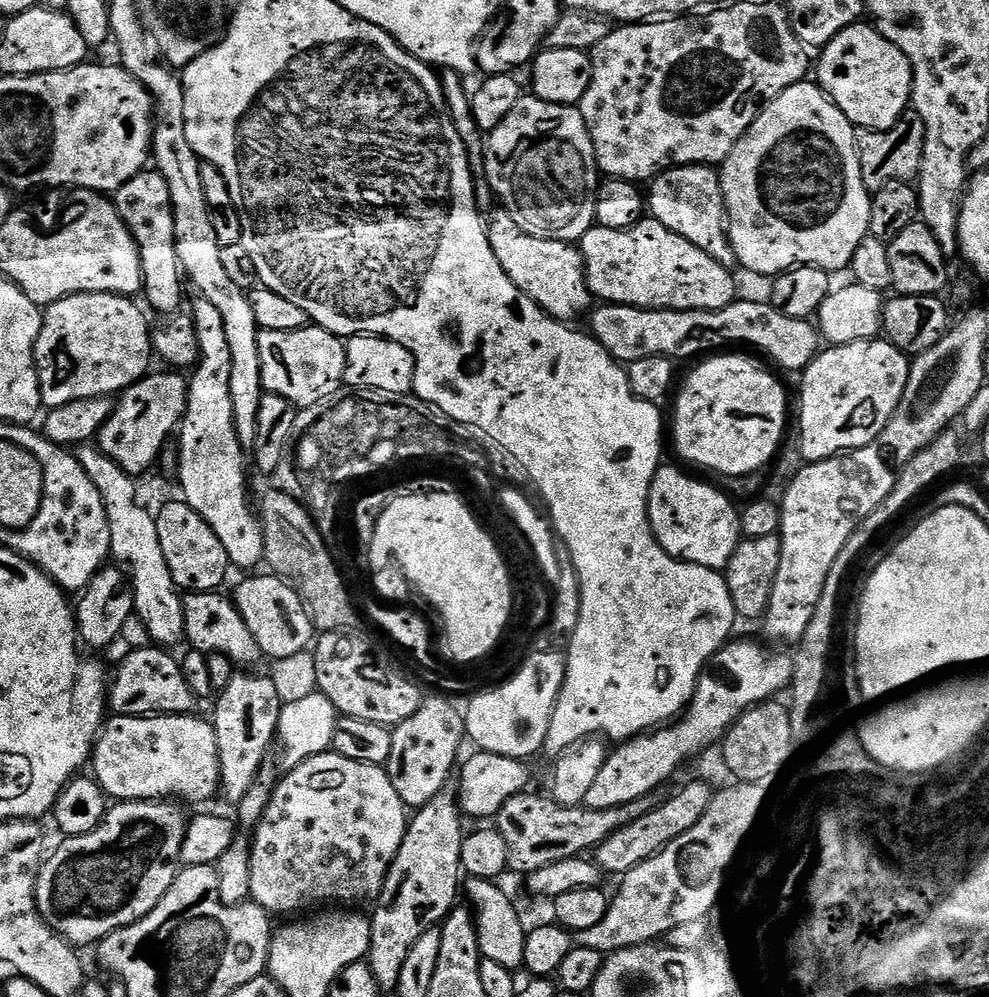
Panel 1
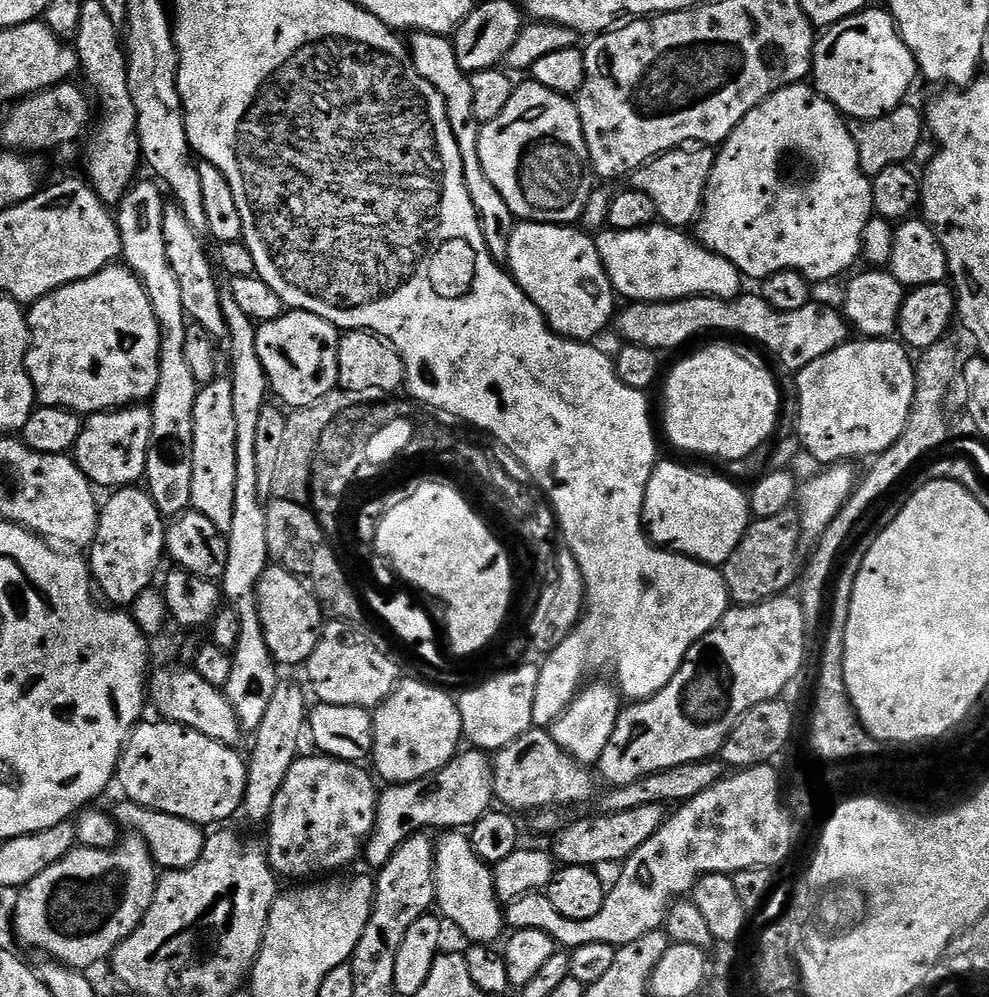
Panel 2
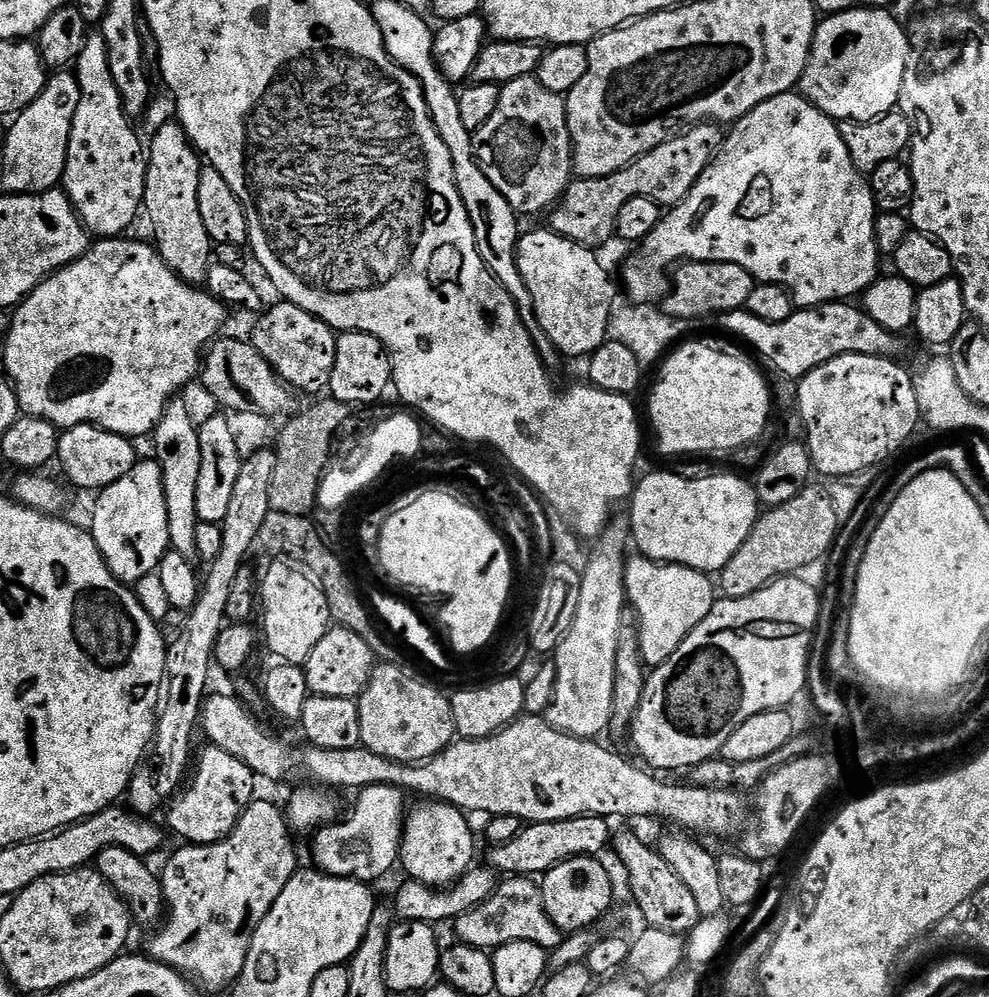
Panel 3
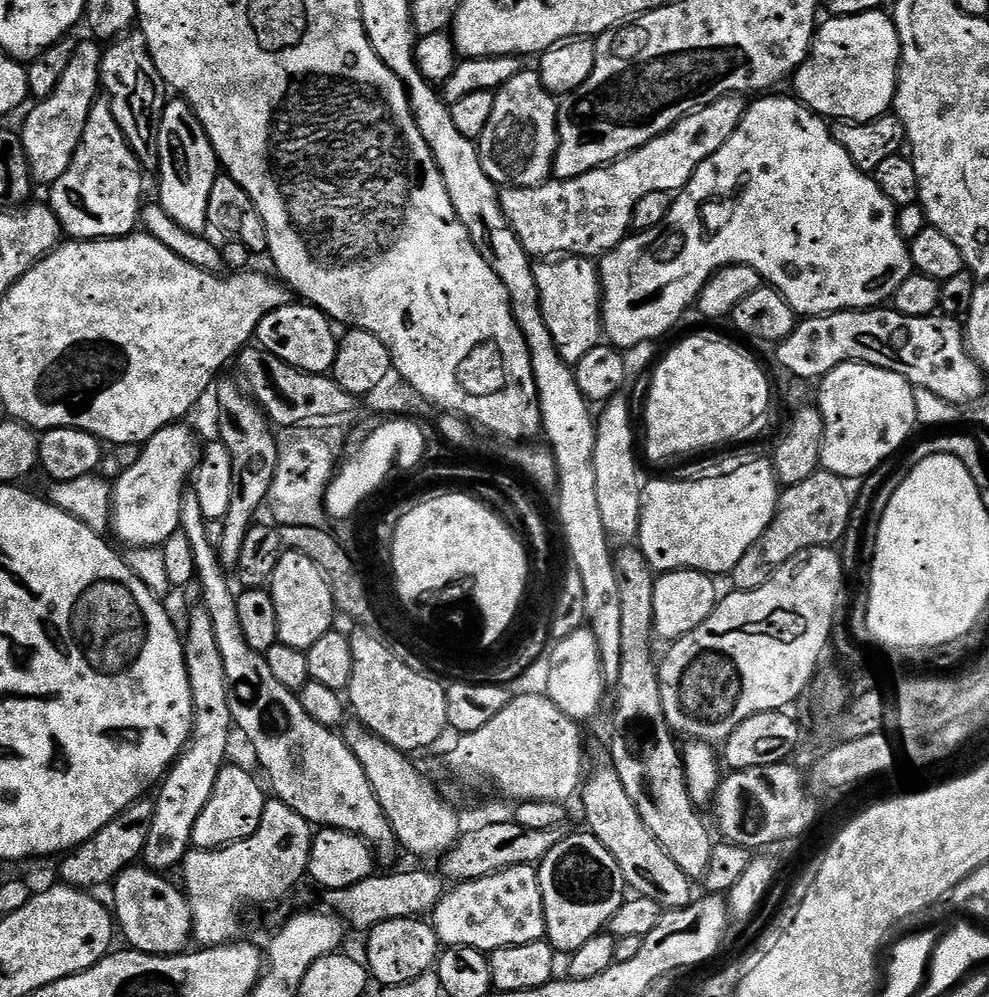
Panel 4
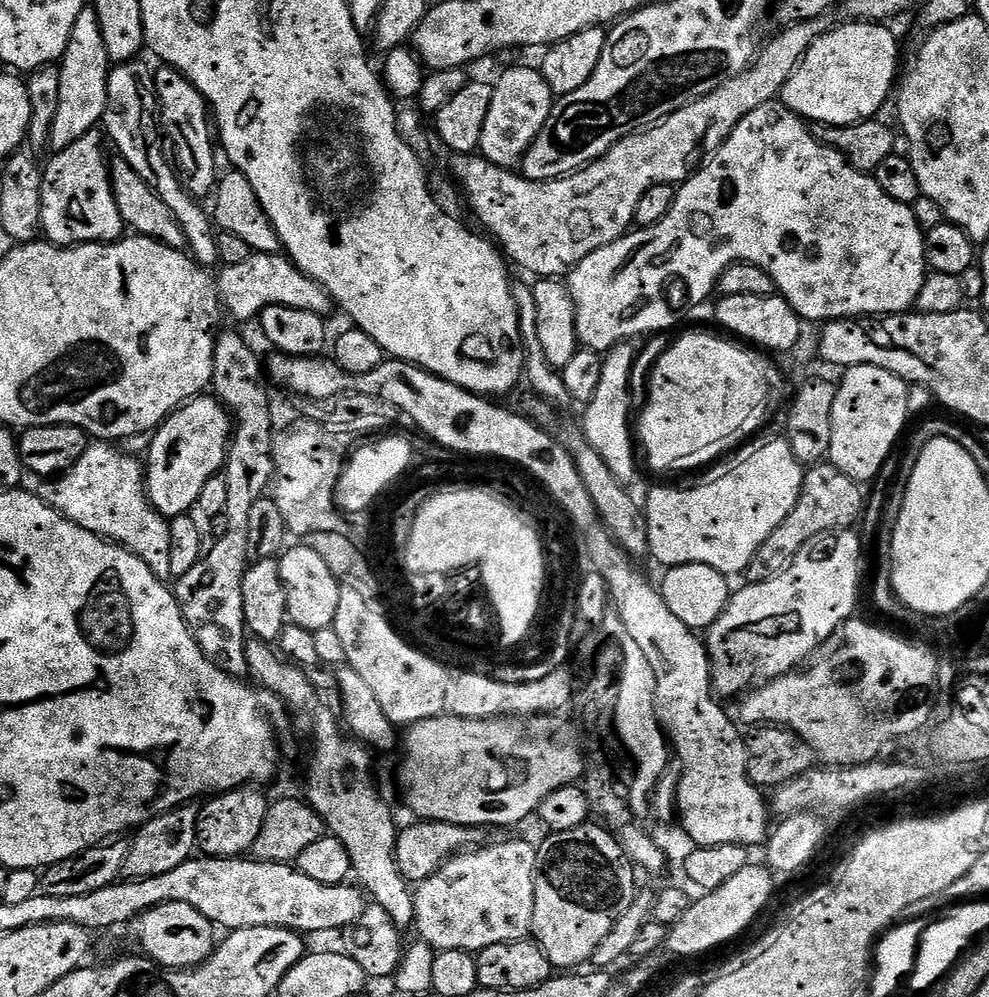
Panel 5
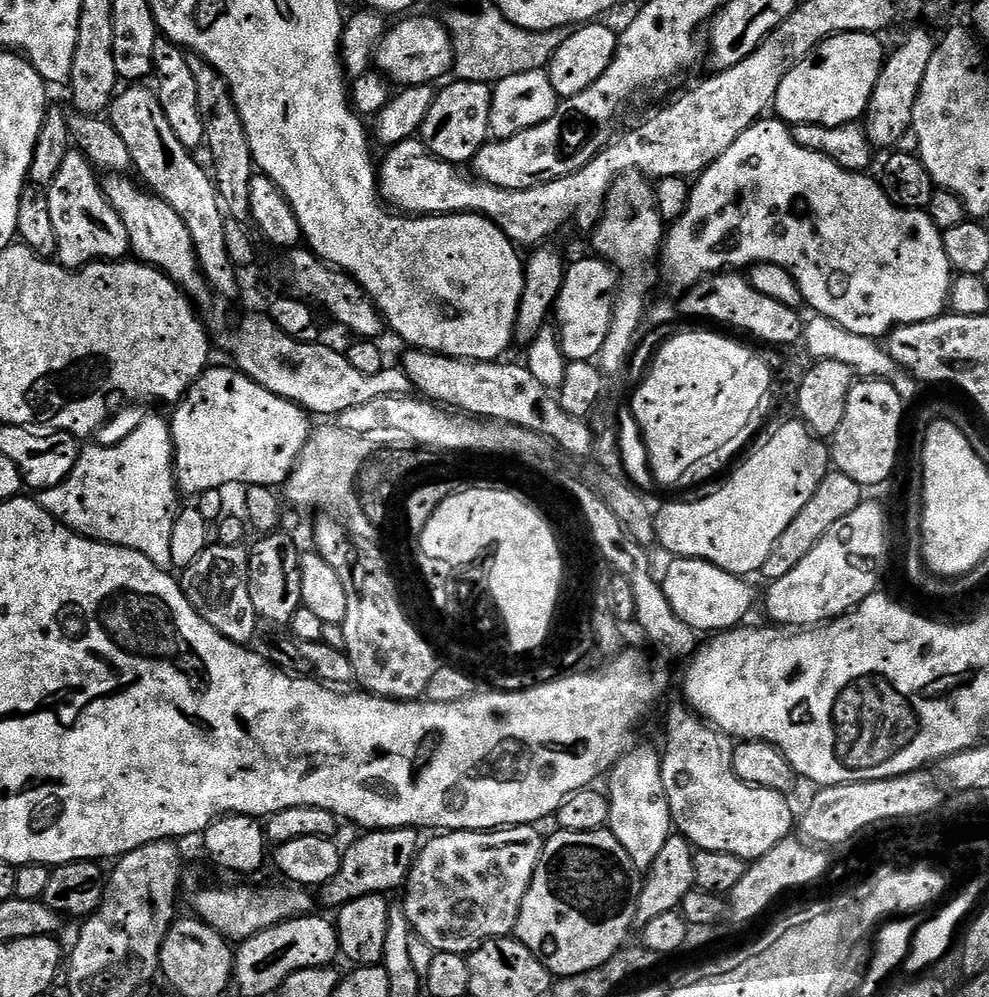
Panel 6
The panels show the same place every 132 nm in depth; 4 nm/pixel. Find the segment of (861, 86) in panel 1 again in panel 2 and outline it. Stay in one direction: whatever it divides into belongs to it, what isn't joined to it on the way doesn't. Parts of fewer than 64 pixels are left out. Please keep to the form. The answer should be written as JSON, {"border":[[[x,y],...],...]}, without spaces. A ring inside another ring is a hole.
{"border":[[[869,6],[834,27],[815,41],[812,49],[811,79],[820,95],[845,117],[873,120],[905,103],[912,79],[917,79],[916,59],[900,37],[891,15],[883,7]]]}

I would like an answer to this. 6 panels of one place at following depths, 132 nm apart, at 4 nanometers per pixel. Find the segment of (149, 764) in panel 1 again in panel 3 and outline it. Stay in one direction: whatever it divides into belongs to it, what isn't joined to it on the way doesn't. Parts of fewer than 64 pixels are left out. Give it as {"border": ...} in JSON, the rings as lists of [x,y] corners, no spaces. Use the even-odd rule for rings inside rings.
{"border":[[[205,747],[200,761],[195,761],[196,777],[171,801],[168,812],[167,827],[181,836],[181,841],[188,844],[216,844],[225,840],[240,821],[240,815],[248,809],[254,799],[252,791],[258,783],[254,773],[234,754],[226,754],[226,750]],[[189,787],[189,788],[188,788]],[[188,788],[188,789],[187,789]],[[172,807],[172,809],[170,809]]]}

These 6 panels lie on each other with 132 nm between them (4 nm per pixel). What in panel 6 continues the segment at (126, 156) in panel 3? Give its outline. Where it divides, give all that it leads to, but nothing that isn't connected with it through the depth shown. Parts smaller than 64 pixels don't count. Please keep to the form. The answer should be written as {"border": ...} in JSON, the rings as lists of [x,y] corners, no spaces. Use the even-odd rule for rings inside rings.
{"border":[[[70,150],[62,167],[46,191],[50,202],[50,219],[56,231],[56,256],[64,268],[79,270],[97,262],[115,262],[129,255],[126,226],[106,198],[97,169],[79,150]]]}

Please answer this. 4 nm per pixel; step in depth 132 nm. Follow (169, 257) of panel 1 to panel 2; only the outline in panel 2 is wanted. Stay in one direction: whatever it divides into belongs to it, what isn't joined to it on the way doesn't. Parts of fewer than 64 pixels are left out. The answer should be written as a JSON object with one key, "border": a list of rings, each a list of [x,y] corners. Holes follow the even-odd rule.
{"border":[[[151,179],[142,180],[133,183],[121,198],[114,215],[120,235],[120,255],[123,263],[140,279],[140,285],[150,298],[154,318],[160,327],[158,386],[150,401],[152,425],[144,471],[146,491],[154,506],[158,506],[161,516],[175,518],[181,512],[192,508],[194,402],[201,385],[197,384],[190,365],[186,362],[186,334],[190,321],[182,306],[178,274],[174,274],[174,266],[170,266],[170,258],[166,255],[166,236],[162,234],[166,196],[159,183]]]}

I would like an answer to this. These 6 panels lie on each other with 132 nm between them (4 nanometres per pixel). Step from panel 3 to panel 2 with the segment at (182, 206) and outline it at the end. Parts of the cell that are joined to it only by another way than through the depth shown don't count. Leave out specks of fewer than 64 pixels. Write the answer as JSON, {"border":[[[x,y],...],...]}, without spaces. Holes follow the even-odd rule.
{"border":[[[175,202],[165,203],[162,234],[166,236],[166,255],[170,258],[170,266],[174,266],[174,274],[178,274],[178,286],[182,289],[182,306],[189,321],[195,327],[206,329],[214,338],[227,337],[228,327],[220,305],[222,288],[221,285],[216,285],[217,273],[214,271],[209,249],[208,252],[204,249],[204,244],[200,241],[203,240],[201,233],[194,231],[190,222],[186,222],[182,210]]]}

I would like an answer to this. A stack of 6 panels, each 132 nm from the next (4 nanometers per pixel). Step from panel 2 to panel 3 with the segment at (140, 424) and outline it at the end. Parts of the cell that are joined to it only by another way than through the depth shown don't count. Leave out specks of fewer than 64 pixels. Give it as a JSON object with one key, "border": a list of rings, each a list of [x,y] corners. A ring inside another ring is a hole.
{"border":[[[79,424],[60,432],[56,460],[64,471],[63,479],[73,489],[76,487],[103,490],[118,482],[118,478],[130,474],[130,470],[137,464],[138,455],[136,456],[136,448],[132,444],[135,443],[127,436],[107,432],[95,424]]]}

